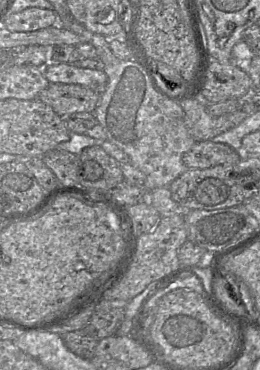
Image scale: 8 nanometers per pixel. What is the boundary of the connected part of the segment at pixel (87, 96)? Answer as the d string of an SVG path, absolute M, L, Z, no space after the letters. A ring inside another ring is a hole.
M50 83L39 93L37 99L65 118L75 113L94 113L100 95L90 88L77 84Z

